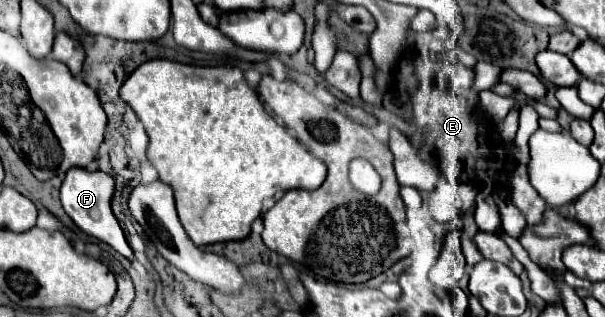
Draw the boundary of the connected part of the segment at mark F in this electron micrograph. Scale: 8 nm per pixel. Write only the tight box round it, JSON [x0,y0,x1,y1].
[60,168,134,260]

